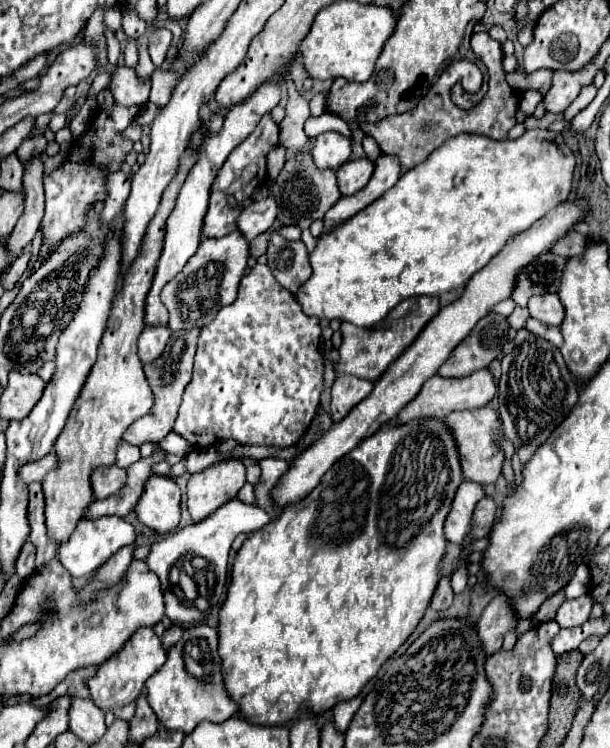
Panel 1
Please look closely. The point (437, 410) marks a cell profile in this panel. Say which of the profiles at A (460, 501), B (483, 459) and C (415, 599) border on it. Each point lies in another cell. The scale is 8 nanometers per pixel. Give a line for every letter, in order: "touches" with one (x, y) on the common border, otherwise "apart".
A: apart
B: touches (467, 409)
C: touches (419, 417)

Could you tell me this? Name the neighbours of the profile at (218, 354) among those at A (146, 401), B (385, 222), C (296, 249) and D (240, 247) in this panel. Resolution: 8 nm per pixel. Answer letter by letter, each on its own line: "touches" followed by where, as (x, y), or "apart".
A: apart
B: touches (302, 310)
C: touches (277, 280)
D: touches (226, 304)

